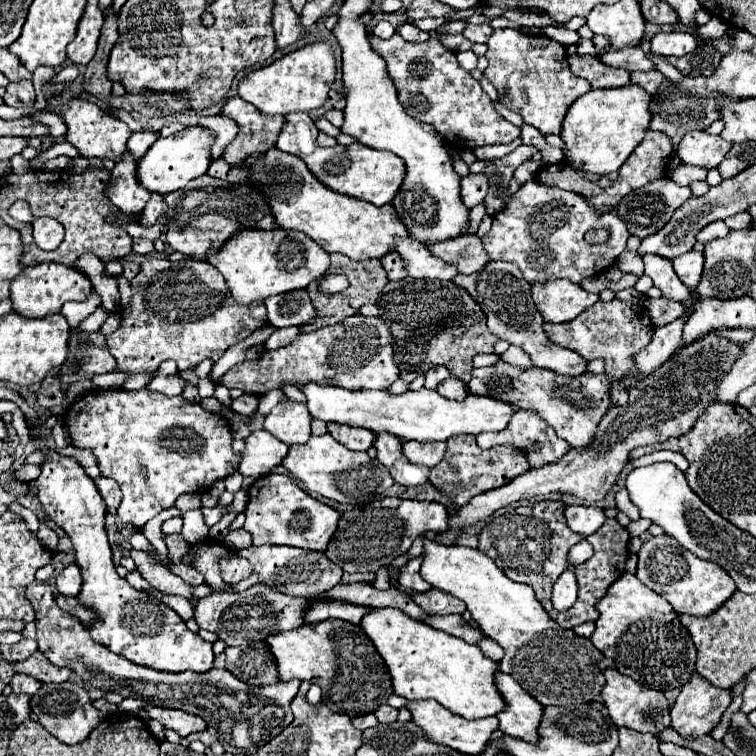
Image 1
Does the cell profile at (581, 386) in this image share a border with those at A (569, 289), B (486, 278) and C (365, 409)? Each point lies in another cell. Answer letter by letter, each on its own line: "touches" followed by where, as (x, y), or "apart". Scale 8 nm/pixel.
A: apart
B: touches (560, 374)
C: touches (495, 399)

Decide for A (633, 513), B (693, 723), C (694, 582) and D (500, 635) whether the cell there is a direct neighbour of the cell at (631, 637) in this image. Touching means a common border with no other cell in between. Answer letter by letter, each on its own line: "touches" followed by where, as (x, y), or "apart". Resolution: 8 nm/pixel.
A: apart
B: touches (688, 679)
C: touches (655, 593)
D: touches (595, 646)

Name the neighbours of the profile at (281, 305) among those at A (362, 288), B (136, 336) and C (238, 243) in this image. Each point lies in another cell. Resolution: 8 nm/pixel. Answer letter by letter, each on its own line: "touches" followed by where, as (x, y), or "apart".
A: touches (312, 306)
B: touches (266, 311)
C: touches (284, 291)

